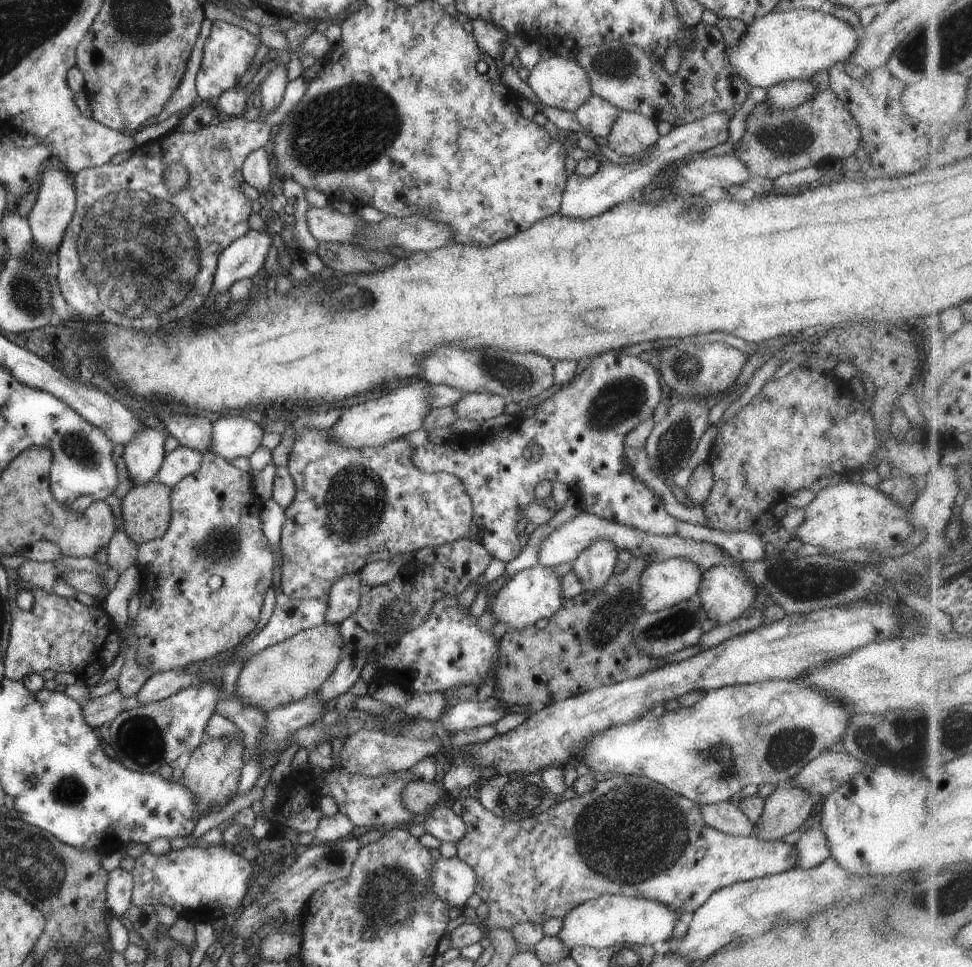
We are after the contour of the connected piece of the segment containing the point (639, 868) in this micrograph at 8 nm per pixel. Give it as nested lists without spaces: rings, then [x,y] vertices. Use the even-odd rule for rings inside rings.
[[[613,775],[611,778],[597,781],[595,788],[589,792],[575,795],[572,799],[561,800],[549,807],[545,812],[527,817],[518,821],[510,821],[491,814],[481,803],[472,797],[465,799],[454,799],[449,803],[451,810],[464,822],[465,832],[463,836],[454,842],[456,847],[456,857],[468,864],[475,873],[474,893],[487,906],[487,917],[485,918],[484,930],[505,929],[509,930],[514,924],[528,922],[529,924],[542,925],[547,918],[563,918],[567,912],[578,904],[586,900],[594,899],[602,894],[623,895],[624,897],[639,897],[650,901],[657,901],[667,905],[672,911],[677,911],[683,917],[689,917],[690,914],[702,905],[708,896],[720,888],[729,886],[733,883],[756,879],[767,875],[776,875],[777,873],[789,870],[796,864],[796,850],[792,845],[777,839],[776,841],[762,841],[755,836],[731,836],[710,826],[707,826],[700,815],[700,808],[692,800],[675,794],[672,790],[664,787],[662,784],[651,782],[647,777],[635,775]]]

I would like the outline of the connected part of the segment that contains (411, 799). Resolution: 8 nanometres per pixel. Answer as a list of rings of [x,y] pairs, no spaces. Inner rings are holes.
[[[411,781],[405,783],[402,794],[400,796],[403,808],[408,809],[413,814],[425,812],[428,807],[433,808],[435,805],[446,802],[443,788],[439,788],[441,784],[435,782],[425,783],[423,781]]]

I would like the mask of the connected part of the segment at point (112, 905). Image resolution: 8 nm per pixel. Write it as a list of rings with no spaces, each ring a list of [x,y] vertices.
[[[120,867],[110,870],[105,890],[106,908],[111,912],[111,916],[117,918],[125,914],[131,905],[132,874]]]

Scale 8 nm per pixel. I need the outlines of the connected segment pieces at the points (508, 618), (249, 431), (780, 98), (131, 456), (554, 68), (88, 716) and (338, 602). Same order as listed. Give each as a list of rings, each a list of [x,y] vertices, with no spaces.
[[[539,564],[531,568],[517,571],[508,582],[492,596],[488,607],[495,622],[506,624],[506,630],[522,631],[540,618],[549,618],[562,603],[560,578],[555,577],[551,568],[541,567]]]
[[[242,416],[219,417],[212,424],[210,450],[226,461],[248,457],[265,434],[262,428]]]
[[[811,78],[791,79],[775,83],[766,90],[766,98],[764,100],[771,110],[790,109],[799,106],[819,90],[816,87],[814,89],[810,80]]]
[[[142,426],[123,447],[123,462],[133,485],[152,481],[165,456],[165,438],[165,433],[161,430]]]
[[[553,54],[549,58],[539,59],[530,70],[526,82],[541,104],[574,113],[591,95],[590,82],[581,65],[575,58],[563,58]]]
[[[119,689],[94,699],[84,702],[80,706],[83,722],[88,724],[93,730],[100,728],[104,723],[109,723],[113,717],[127,708],[135,706],[137,702],[134,696],[125,698]]]
[[[358,572],[344,574],[330,586],[324,614],[325,623],[338,625],[357,608],[361,594]]]

